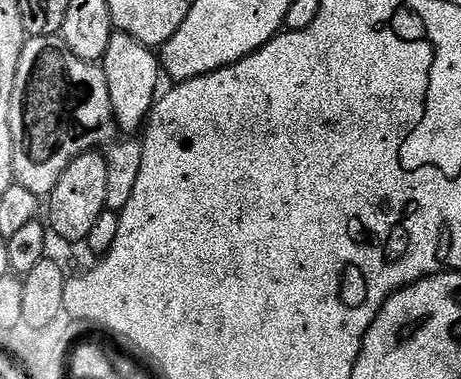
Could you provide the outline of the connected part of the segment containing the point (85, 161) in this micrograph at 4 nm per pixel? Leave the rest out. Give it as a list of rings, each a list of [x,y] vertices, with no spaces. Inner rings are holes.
[[[87,149],[74,158],[68,169],[62,171],[60,181],[50,190],[50,222],[48,227],[68,241],[80,242],[88,237],[90,227],[96,225],[96,217],[106,210],[108,189],[108,165],[101,150]]]

